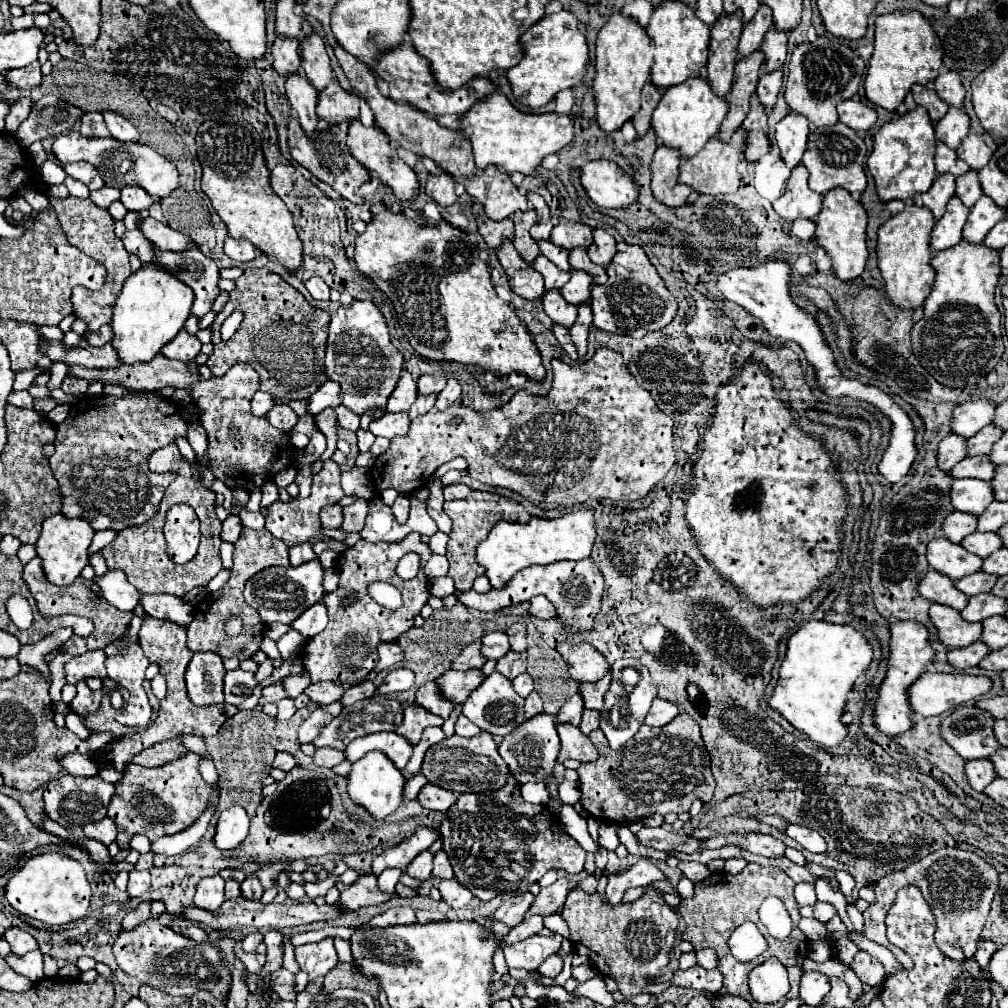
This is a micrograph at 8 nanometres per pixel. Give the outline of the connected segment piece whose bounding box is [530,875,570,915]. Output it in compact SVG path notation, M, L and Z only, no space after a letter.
M558 877L550 887L540 889L534 905L530 907L530 913L542 913L542 915L550 915L562 909L566 895L570 891L570 881L568 877Z

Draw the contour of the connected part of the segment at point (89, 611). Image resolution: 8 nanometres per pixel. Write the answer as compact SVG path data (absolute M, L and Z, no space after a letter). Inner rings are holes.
M34 557L30 563L24 565L24 575L22 575L22 577L24 577L24 581L26 581L30 593L34 595L34 599L36 599L36 603L38 603L38 609L40 609L40 613L42 613L44 617L56 617L56 615L66 615L66 613L70 613L70 615L84 615L84 617L88 617L88 619L94 623L94 627L96 627L94 633L92 633L90 637L78 641L78 643L80 643L80 647L76 647L76 649L80 649L78 653L84 653L84 651L82 651L82 645L86 645L86 651L90 651L90 649L104 649L106 645L114 643L114 641L130 627L132 617L144 617L144 615L146 615L142 603L136 605L136 609L134 609L132 613L130 613L130 611L124 613L124 611L114 609L114 605L110 605L104 597L98 597L98 589L96 589L96 585L94 585L94 581L78 579L78 581L74 581L70 587L56 587L56 585L52 585L52 583L46 579L46 575L44 575L42 559L40 559L40 557Z

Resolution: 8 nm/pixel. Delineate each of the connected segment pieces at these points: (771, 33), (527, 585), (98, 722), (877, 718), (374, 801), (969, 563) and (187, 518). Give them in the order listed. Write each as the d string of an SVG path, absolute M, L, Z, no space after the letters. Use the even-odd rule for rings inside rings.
M770 27L764 43L762 43L762 53L764 53L764 69L766 71L774 71L780 69L786 61L786 43L788 43L788 35L782 29Z
M588 559L580 561L554 561L550 565L532 565L516 573L502 589L490 589L488 593L476 593L474 589L458 597L460 603L478 611L498 611L508 605L530 601L536 595L546 595L558 609L558 617L564 619L570 631L584 631L594 625L594 617L600 609L600 597L604 589L604 579L596 563Z
M104 699L102 705L100 705L100 711L94 713L92 717L84 717L84 723L86 727L92 731L92 733L102 733L102 731L110 731L110 733L116 733L116 735L126 735L126 733L134 733L134 729L130 727L124 727L120 725L114 717L116 717L115 708L110 705L110 699Z
M918 621L892 623L890 631L892 631L892 641L890 641L888 673L886 673L884 683L880 685L878 701L874 705L874 723L882 733L894 737L894 735L902 735L914 727L914 721L912 721L914 711L908 701L908 689L922 673L926 673L926 667L930 663L934 663L936 651L932 649L926 625L922 625Z
M370 751L352 765L352 771L348 775L348 795L354 799L354 803L364 805L372 815L376 815L376 819L384 819L402 805L404 783L406 777L400 769L396 769L396 765L386 757L386 753Z
M938 537L930 541L926 555L928 555L928 563L932 569L948 575L954 581L962 579L964 575L980 571L984 563L982 557L968 553L962 545L952 543L946 537Z
M176 504L166 515L164 535L170 559L188 563L197 553L200 543L200 524L195 511L186 504Z

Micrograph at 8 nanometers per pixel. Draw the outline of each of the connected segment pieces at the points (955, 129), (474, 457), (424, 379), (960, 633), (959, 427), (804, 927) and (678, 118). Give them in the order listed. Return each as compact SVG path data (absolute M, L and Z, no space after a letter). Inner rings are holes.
M950 107L948 113L936 123L938 141L944 141L952 149L956 149L968 133L970 133L970 117L960 107Z
M600 347L596 349L594 357L590 361L586 361L584 365L580 367L570 367L568 363L562 363L560 359L552 359L552 389L548 395L532 395L528 393L526 389L520 389L508 403L496 407L496 409L490 409L490 411L476 411L472 407L466 407L462 403L452 403L450 407L446 407L444 411L438 411L436 407L430 409L426 415L422 417L416 417L410 425L410 431L406 435L400 435L400 437L394 437L392 443L390 443L390 449L380 455L374 465L370 467L370 473L372 473L372 481L374 481L374 487L376 491L382 491L382 489L396 489L398 493L412 493L420 487L424 487L428 483L428 479L434 475L434 471L446 463L446 461L452 461L454 457L462 455L464 459L468 459L468 471L474 479L486 483L486 485L492 485L492 487L506 487L510 491L516 491L520 493L522 497L530 499L532 503L540 505L542 509L554 509L554 507L572 507L576 503L586 503L588 499L614 499L614 501L636 501L636 499L642 499L646 497L654 485L658 485L664 475L672 469L674 461L676 461L676 451L672 447L672 419L658 409L656 401L652 399L650 391L646 391L644 387L640 387L634 379L634 375L630 375L628 367L626 367L626 361L622 359L622 355L614 349L608 349L608 347ZM452 417L460 417L460 425L452 427L450 425L450 419Z
M422 375L418 379L418 393L440 393L446 385L446 377L436 375Z
M932 603L930 619L934 621L934 625L940 633L940 639L948 645L948 649L968 647L970 643L974 643L982 637L982 623L964 621L960 611L948 609L946 605Z
M976 399L976 401L966 401L954 409L954 419L952 419L952 431L962 435L962 437L972 437L986 425L994 421L996 415L996 403L990 399Z
M814 917L802 918L798 927L806 935L809 941L822 940L827 937L826 924L818 921Z
M690 77L680 85L674 85L666 89L662 95L654 115L652 115L652 127L656 135L664 141L664 145L674 147L680 151L682 157L696 155L710 137L714 137L720 131L720 125L728 113L728 103L724 97L718 97L706 77Z

